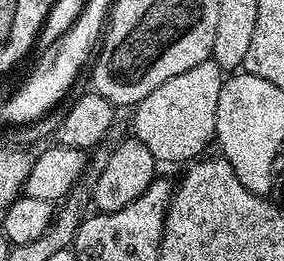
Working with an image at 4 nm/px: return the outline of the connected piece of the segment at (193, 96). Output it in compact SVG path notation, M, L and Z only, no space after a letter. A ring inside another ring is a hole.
M212 60L197 63L197 67L189 67L189 71L173 75L173 79L165 79L161 87L149 91L149 95L145 95L145 99L141 99L139 104L134 106L133 136L145 143L149 151L153 151L156 162L194 162L204 152L202 149L215 141L217 99L221 99L224 80L224 70Z

